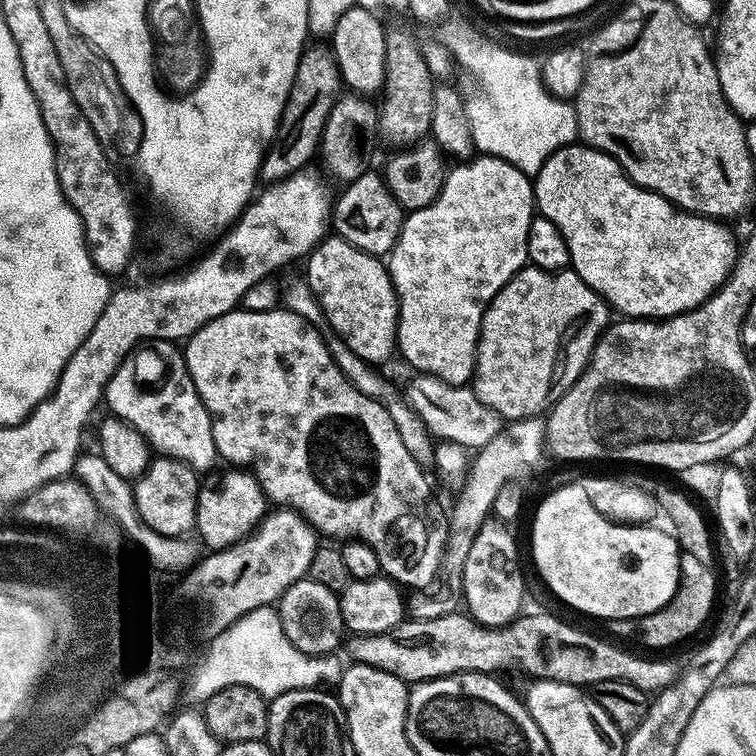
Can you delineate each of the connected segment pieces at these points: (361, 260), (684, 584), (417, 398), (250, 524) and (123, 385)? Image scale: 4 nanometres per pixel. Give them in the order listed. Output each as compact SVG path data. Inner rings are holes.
M328 234L306 257L308 275L306 281L324 311L333 333L346 342L350 350L373 366L380 366L397 351L396 322L400 318L400 305L396 299L396 288L388 273L385 261L379 256L358 250L350 242L335 234Z
M683 554L680 557L680 581L676 587L674 598L666 602L654 614L646 614L639 620L614 620L610 628L613 628L620 636L636 636L648 648L672 648L683 640L688 640L708 620L712 607L716 604L716 576L712 573L712 564L699 561L691 554Z
M413 375L413 380L406 387L409 405L424 421L433 437L450 444L460 444L465 450L479 450L498 434L502 421L494 410L487 408L479 400L471 387L458 384L447 384L433 376Z
M235 466L229 472L213 471L203 477L197 494L197 518L195 535L208 550L223 550L231 544L247 538L255 532L266 515L266 497L256 477L247 470Z
M154 340L139 345L118 366L116 373L104 388L103 403L108 404L107 411L120 420L124 420L134 430L138 430L148 440L148 447L161 457L168 457L186 463L197 474L208 474L217 467L218 457L214 446L214 430L212 416L206 410L194 382L190 378L190 370L184 361L183 351L171 340Z

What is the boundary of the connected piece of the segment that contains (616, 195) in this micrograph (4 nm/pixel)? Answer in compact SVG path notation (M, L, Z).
M580 142L568 144L565 148L558 149L554 155L546 158L540 172L534 177L534 204L539 215L554 222L554 226L558 226L558 230L562 230L562 238L566 238L566 246L570 250L572 259L571 271L576 272L578 278L582 278L582 282L586 282L586 286L590 286L590 290L597 292L608 304L609 309L616 311L617 308L620 311L619 315L624 318L667 318L697 308L699 304L705 304L716 292L719 292L720 287L736 267L738 240L736 244L731 230L724 225L727 223L710 216L700 216L697 212L686 212L684 209L676 207L662 194L635 184L624 174L624 167L613 156L607 156L605 152L600 152L598 149L585 146Z

